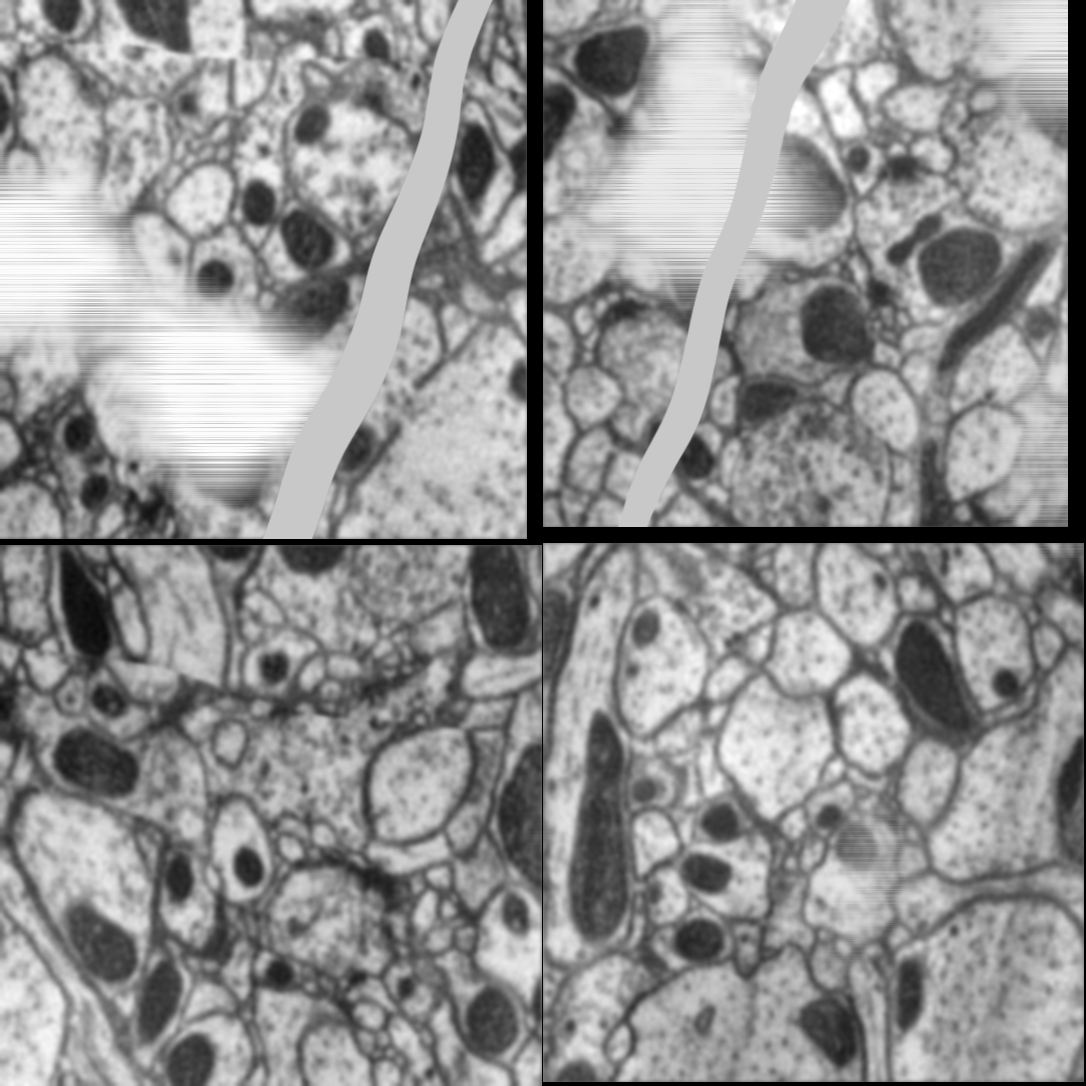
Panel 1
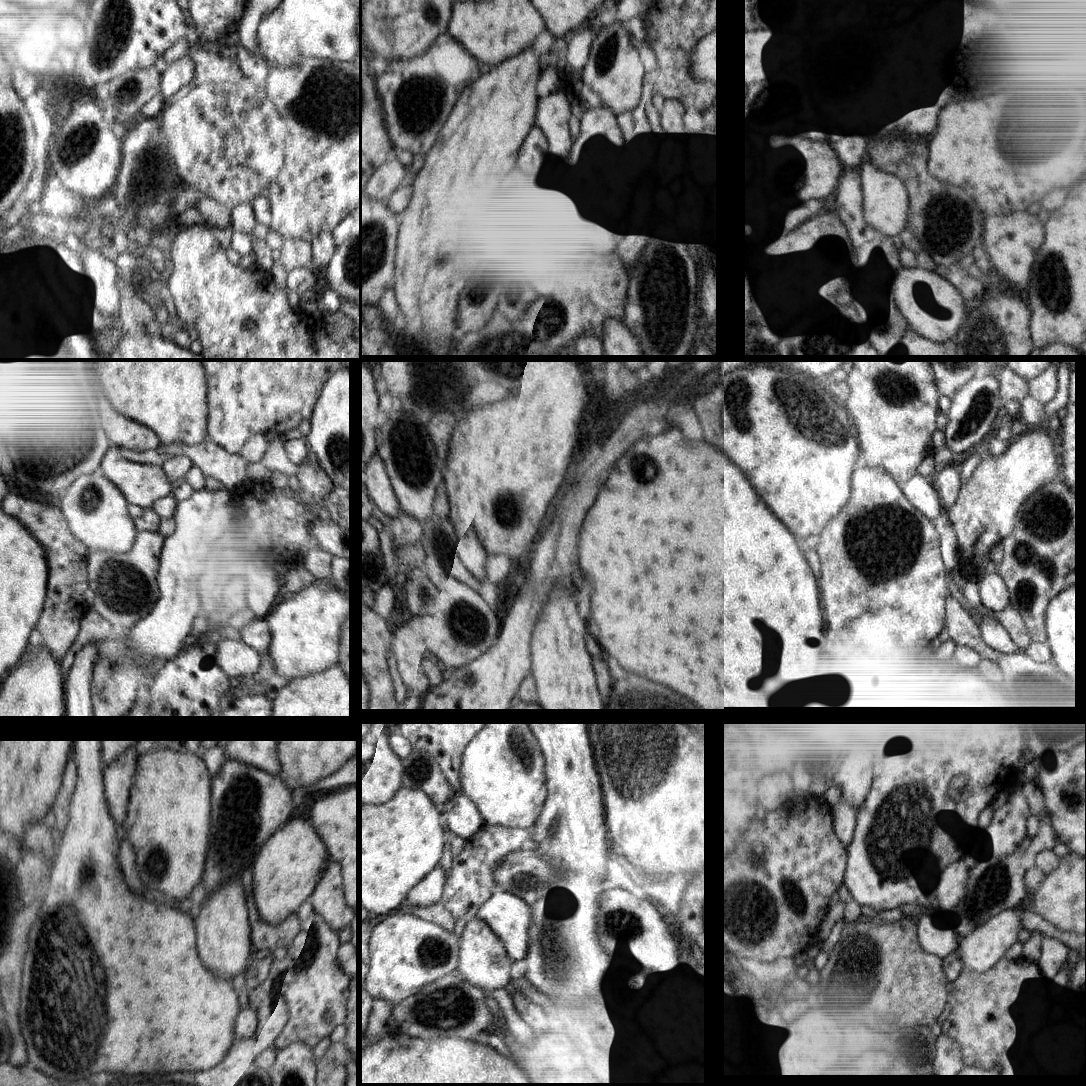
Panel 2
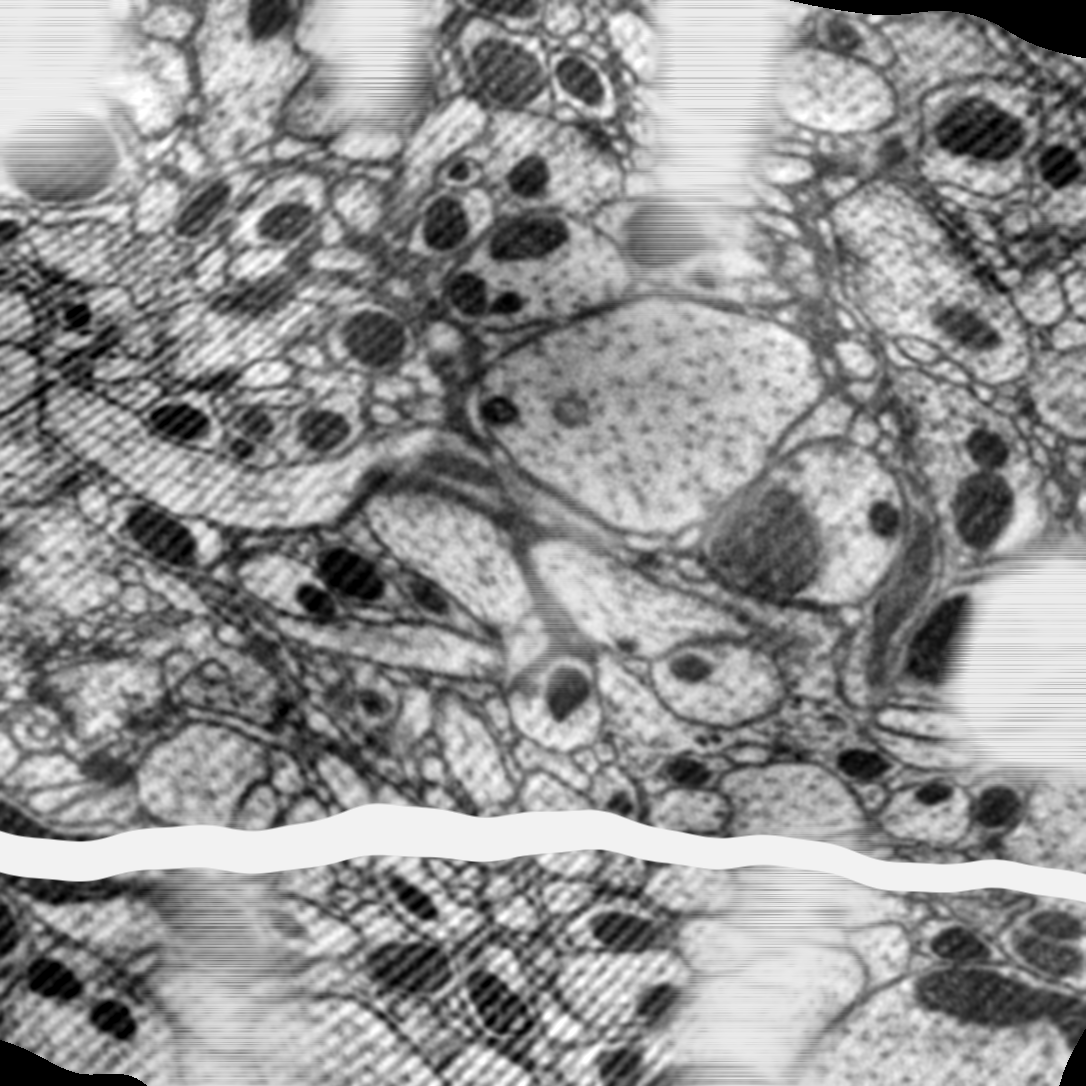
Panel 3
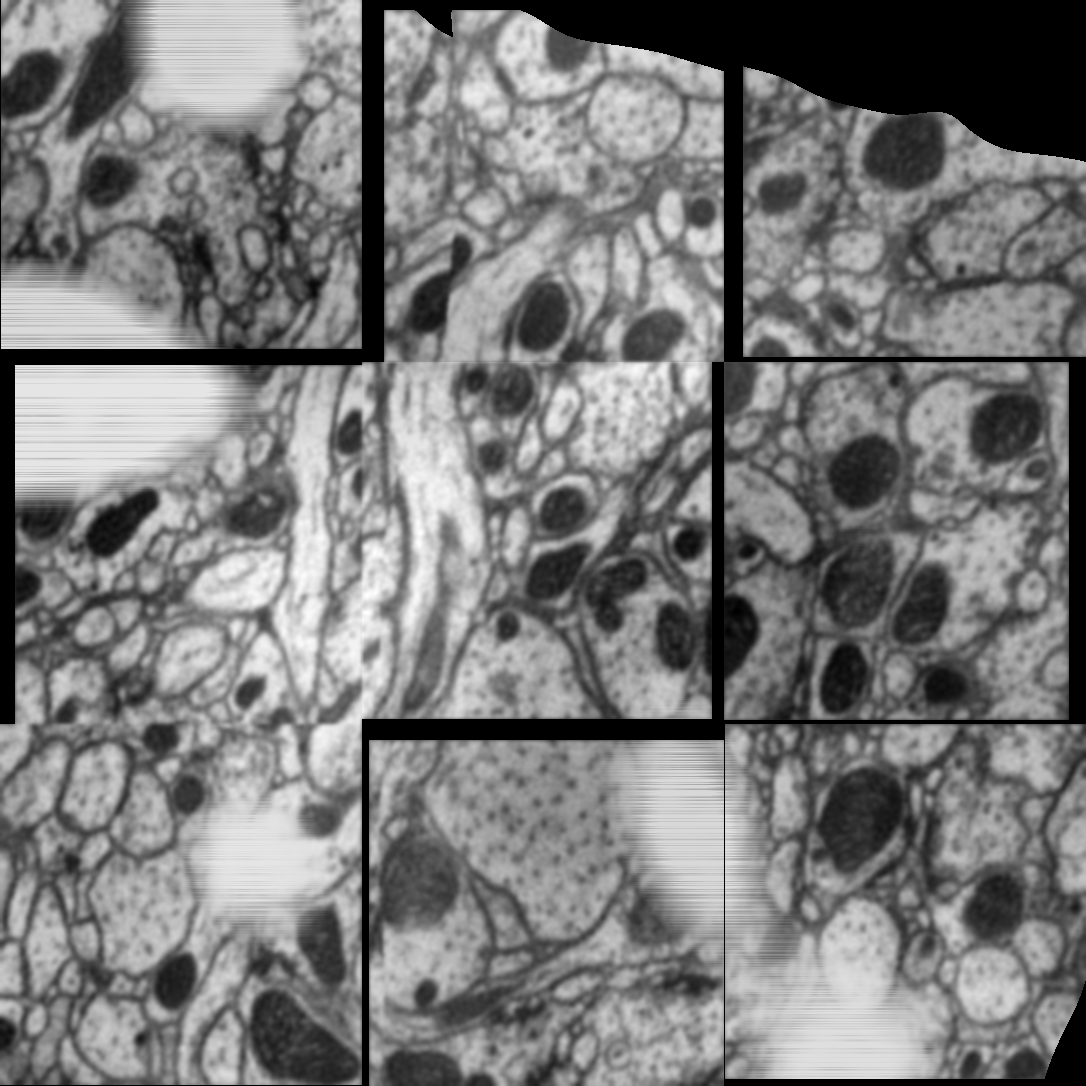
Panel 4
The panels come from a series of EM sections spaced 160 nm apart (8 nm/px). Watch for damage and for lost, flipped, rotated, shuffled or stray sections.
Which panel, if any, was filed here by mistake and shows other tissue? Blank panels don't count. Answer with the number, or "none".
none

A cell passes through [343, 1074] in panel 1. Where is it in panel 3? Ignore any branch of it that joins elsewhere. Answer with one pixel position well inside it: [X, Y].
[473, 757]

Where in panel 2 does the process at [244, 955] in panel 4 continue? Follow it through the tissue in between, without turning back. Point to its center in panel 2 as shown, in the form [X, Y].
[484, 966]

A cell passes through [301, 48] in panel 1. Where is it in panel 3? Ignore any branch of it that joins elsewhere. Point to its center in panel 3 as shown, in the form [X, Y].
[359, 139]

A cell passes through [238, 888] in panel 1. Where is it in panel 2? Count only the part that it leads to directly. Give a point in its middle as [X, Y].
[338, 428]

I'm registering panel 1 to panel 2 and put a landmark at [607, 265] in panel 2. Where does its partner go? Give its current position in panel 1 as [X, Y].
[2, 713]

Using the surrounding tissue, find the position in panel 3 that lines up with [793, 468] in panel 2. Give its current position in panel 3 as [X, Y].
[572, 272]

